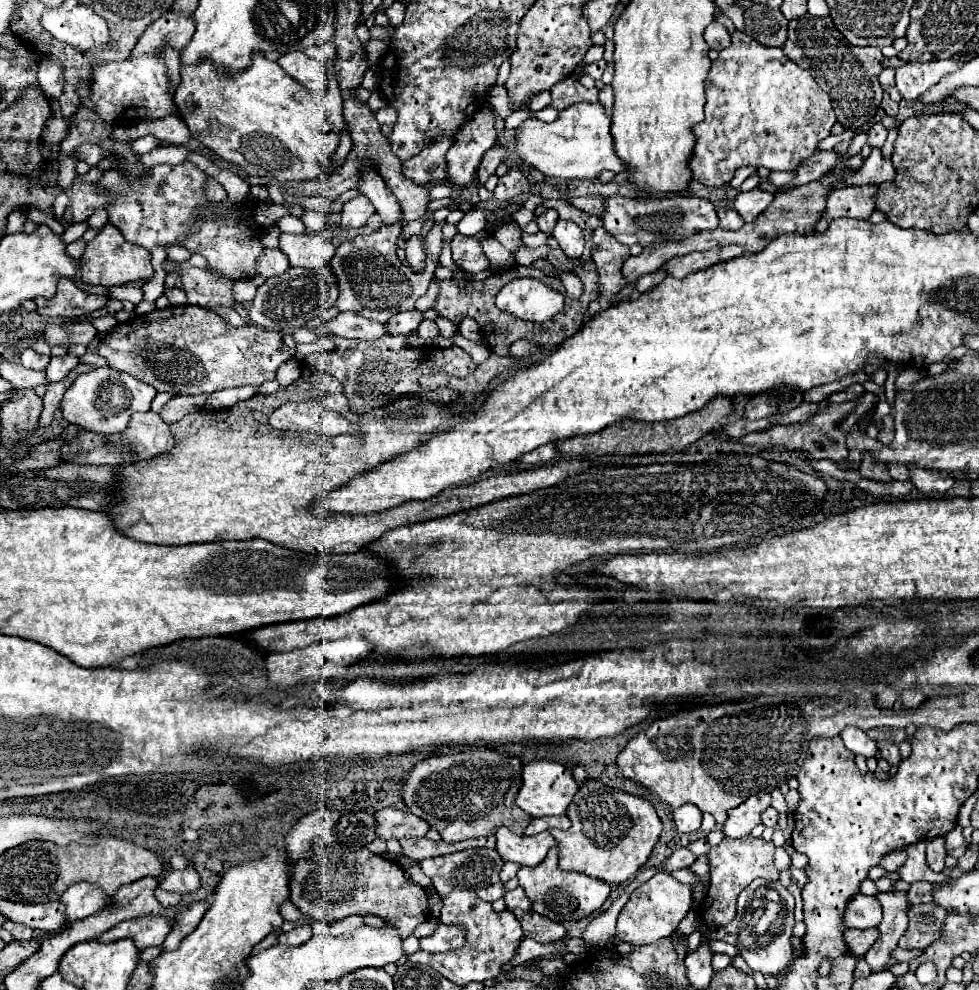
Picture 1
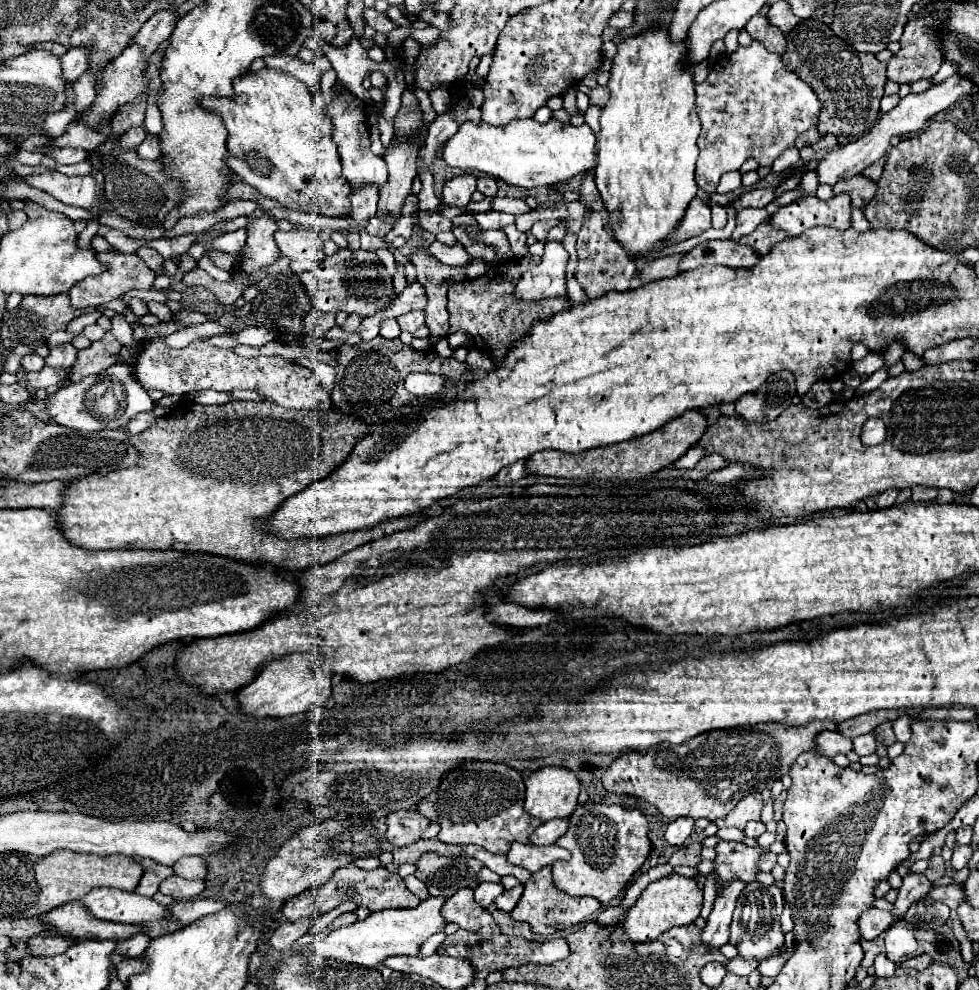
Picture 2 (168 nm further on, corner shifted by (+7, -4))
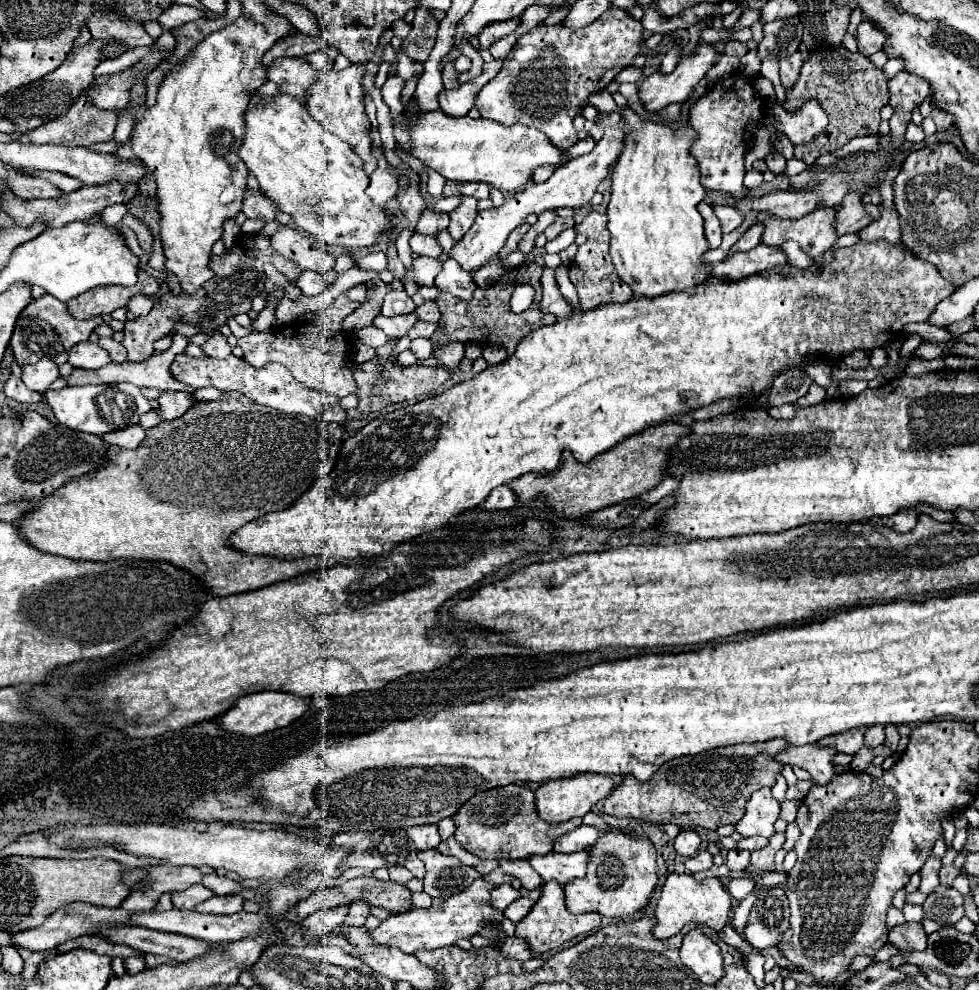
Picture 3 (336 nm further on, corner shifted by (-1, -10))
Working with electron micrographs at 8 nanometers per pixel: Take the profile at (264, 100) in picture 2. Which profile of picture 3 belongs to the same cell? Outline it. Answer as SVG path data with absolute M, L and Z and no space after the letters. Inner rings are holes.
M279 94L273 104L267 104L263 108L253 108L245 116L245 140L239 148L241 160L247 164L247 170L257 178L261 190L275 200L277 208L281 212L291 214L295 224L321 240L329 246L343 246L343 248L369 248L377 244L385 230L391 228L395 222L393 212L379 208L371 202L371 198L365 194L365 188L369 184L369 176L363 170L361 158L345 144L343 140L337 140L337 136L329 136L313 120L313 116L307 112L305 104L299 100L293 100L293 96Z

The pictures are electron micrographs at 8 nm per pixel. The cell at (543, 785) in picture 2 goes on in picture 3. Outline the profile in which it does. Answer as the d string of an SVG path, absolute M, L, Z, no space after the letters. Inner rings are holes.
M579 774L573 778L549 780L549 782L541 784L535 792L537 812L543 820L549 820L549 822L563 822L563 820L571 820L575 816L583 818L597 802L607 798L617 786L619 786L619 782L615 782L611 776L601 776L601 774Z

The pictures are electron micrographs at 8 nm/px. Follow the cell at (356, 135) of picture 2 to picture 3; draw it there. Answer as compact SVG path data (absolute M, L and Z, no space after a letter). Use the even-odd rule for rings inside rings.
M351 64L345 70L321 70L319 78L307 88L307 108L313 114L313 118L331 134L345 140L353 152L363 160L365 172L371 174L373 168L377 168L377 160L371 156L371 122L365 114L363 106L363 74L367 64Z

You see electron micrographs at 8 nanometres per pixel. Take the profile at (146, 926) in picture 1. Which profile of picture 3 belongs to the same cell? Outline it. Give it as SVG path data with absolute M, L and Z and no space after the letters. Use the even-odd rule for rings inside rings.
M139 956L139 958L125 958L123 964L125 964L125 970L127 970L129 974L137 974L137 972L143 972L143 970L145 970L145 960L143 960L143 956Z

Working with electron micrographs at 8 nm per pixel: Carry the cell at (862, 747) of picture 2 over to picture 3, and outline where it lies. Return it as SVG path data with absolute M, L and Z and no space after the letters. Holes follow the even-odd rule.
M881 726L867 728L867 732L865 732L865 746L875 748L875 746L879 746L879 744L883 744L883 742L885 742L885 732L883 732Z

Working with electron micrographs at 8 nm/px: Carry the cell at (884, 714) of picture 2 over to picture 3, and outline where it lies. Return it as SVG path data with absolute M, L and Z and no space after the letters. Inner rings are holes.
M853 728L849 732L843 732L841 736L829 736L829 740L819 740L819 746L835 748L837 752L855 754L863 746L863 730L865 728Z

